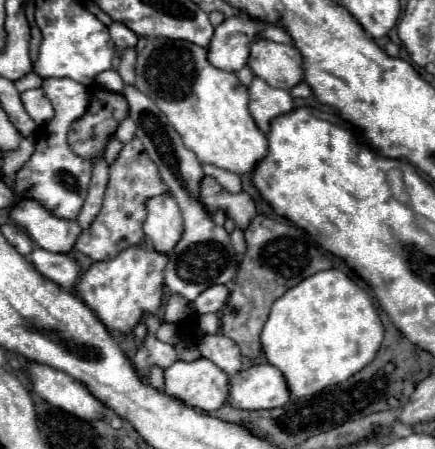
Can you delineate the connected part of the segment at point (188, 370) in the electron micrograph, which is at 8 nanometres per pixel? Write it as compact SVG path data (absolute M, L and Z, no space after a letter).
M208 358L192 362L176 360L164 368L164 392L204 412L218 410L226 402L228 376Z

